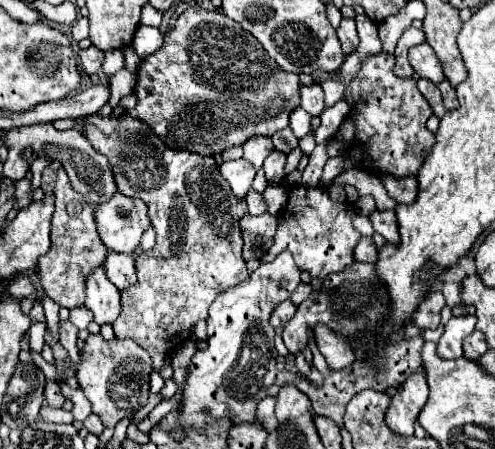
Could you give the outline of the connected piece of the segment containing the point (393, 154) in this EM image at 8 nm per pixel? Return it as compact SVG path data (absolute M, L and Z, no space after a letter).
M380 53L376 57L370 57L362 63L362 69L358 71L356 79L350 83L344 99L354 103L350 109L350 117L356 121L356 141L362 149L362 159L374 169L374 171L386 171L394 177L408 177L418 175L418 167L422 167L422 159L426 157L426 151L434 145L434 133L428 131L426 121L432 115L430 105L426 99L422 99L422 93L416 87L414 79L398 79L392 73L394 67L394 55Z

